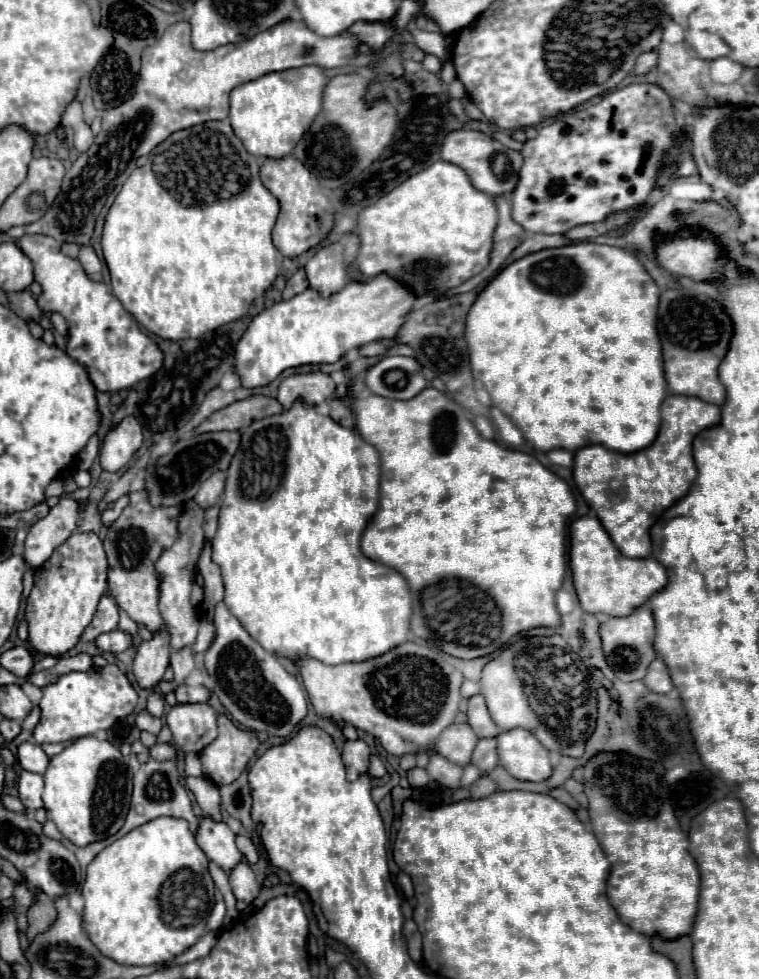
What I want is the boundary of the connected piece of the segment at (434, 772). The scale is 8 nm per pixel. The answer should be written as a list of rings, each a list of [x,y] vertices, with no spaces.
[[[440,753],[430,755],[430,761],[428,761],[426,771],[428,771],[428,775],[430,775],[434,781],[438,781],[438,783],[444,785],[444,787],[450,787],[450,789],[460,787],[462,767],[460,767],[460,765],[454,765],[454,763],[448,761],[448,759],[444,759]]]

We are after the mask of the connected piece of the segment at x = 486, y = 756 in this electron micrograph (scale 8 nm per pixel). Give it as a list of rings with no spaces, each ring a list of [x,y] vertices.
[[[484,737],[478,739],[476,749],[472,753],[472,763],[480,771],[492,771],[498,765],[498,755],[496,755],[496,737]]]

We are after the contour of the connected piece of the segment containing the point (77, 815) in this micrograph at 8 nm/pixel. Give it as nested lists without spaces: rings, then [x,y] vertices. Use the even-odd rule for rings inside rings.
[[[92,735],[74,739],[60,755],[50,759],[50,765],[44,773],[44,783],[46,783],[46,787],[42,793],[42,801],[44,801],[44,809],[48,811],[48,819],[54,821],[56,827],[60,829],[60,833],[66,839],[70,839],[74,845],[84,847],[88,843],[106,839],[124,825],[124,819],[126,819],[126,813],[130,807],[132,771],[124,763],[120,749],[116,745],[112,745],[110,741],[102,741]]]

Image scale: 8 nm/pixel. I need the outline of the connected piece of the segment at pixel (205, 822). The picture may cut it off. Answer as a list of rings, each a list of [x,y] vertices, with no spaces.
[[[204,815],[196,831],[198,847],[220,865],[226,873],[242,859],[242,853],[234,845],[234,833],[224,821],[214,821],[210,815]]]

